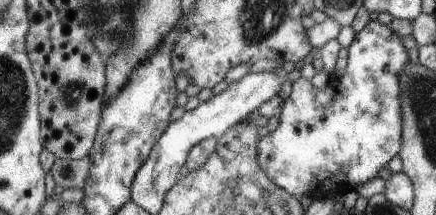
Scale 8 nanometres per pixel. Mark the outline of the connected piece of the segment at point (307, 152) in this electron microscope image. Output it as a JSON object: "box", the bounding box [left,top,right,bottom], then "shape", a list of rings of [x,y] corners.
{"box":[258,19,409,199],"shape":[[[376,19],[369,20],[359,32],[354,33],[352,42],[347,46],[347,63],[342,77],[332,78],[321,90],[303,77],[292,81],[290,95],[283,100],[278,114],[277,128],[260,137],[258,143],[258,163],[264,174],[288,194],[298,198],[307,193],[312,199],[333,198],[335,194],[354,189],[356,184],[361,185],[374,178],[378,168],[399,154],[402,145],[399,73],[406,60],[409,60],[406,48],[388,25]]]}

